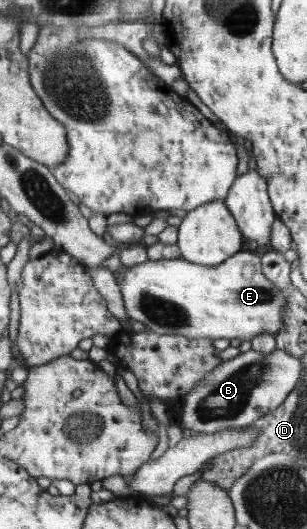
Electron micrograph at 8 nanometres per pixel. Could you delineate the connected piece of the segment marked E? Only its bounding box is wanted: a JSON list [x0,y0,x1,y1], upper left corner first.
[119,248,286,341]

